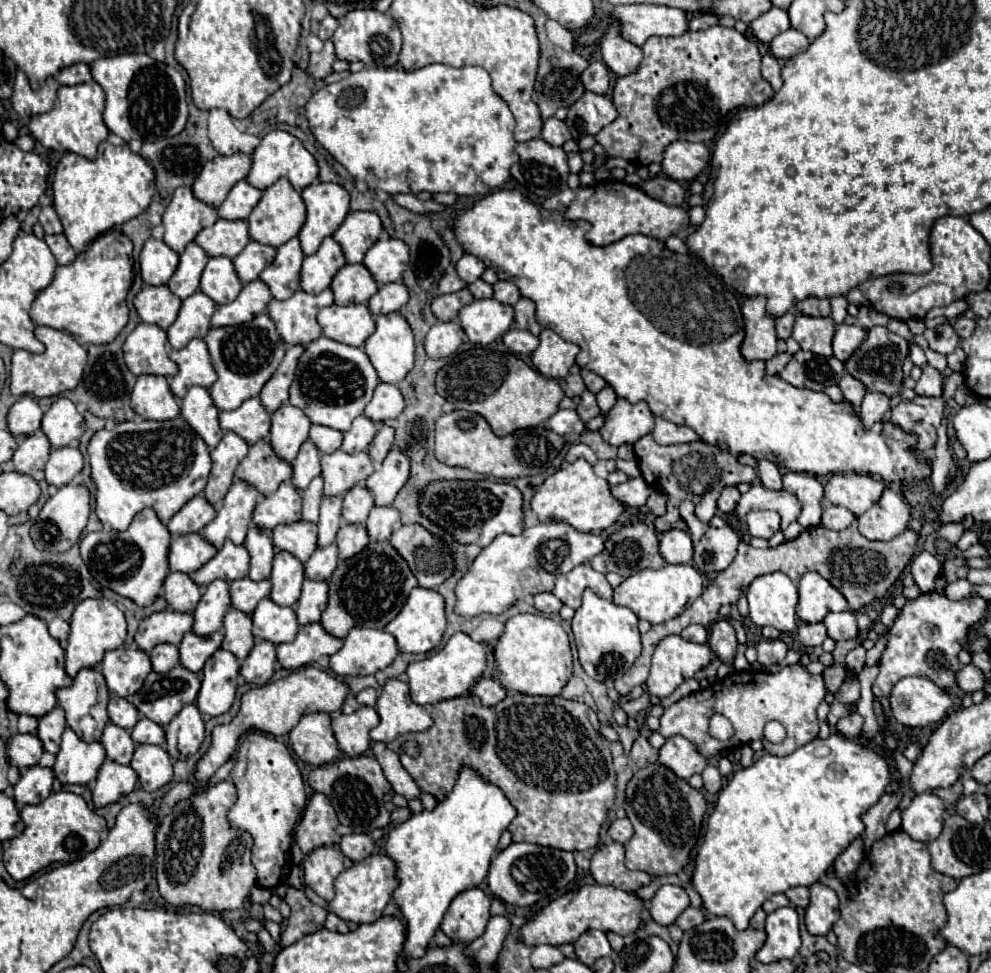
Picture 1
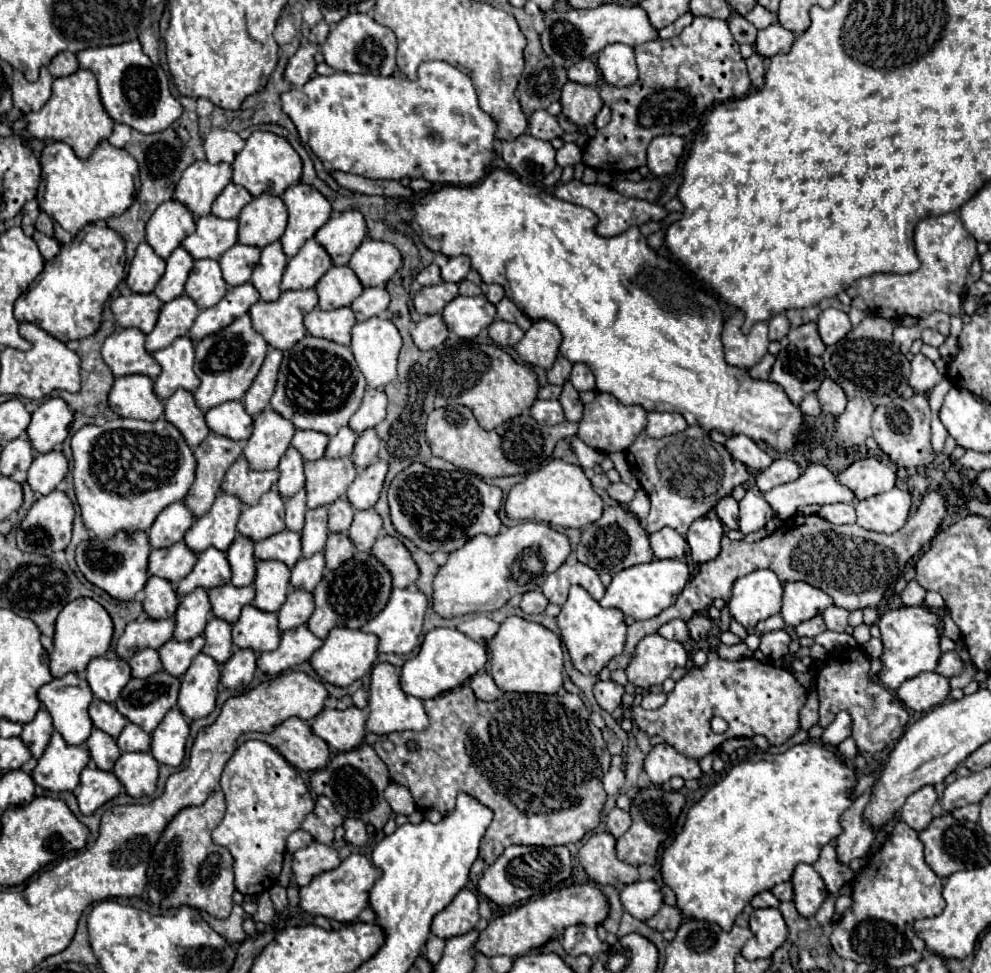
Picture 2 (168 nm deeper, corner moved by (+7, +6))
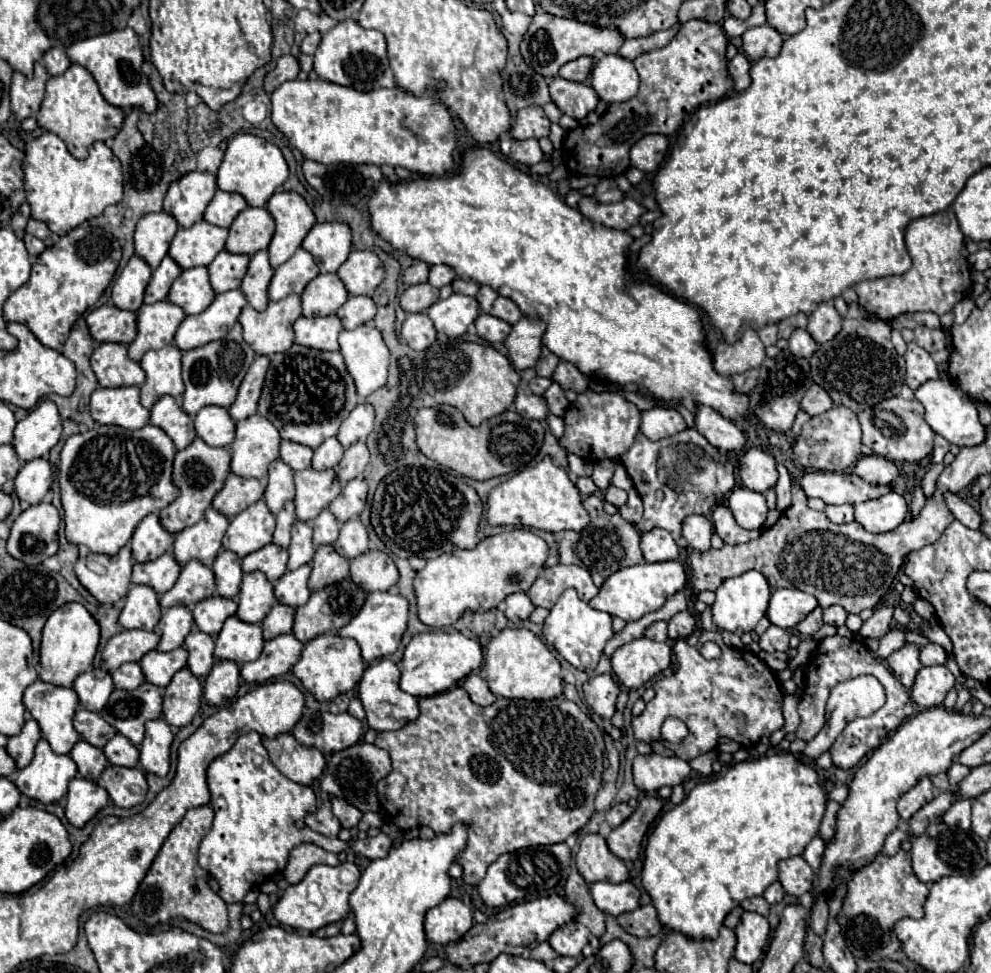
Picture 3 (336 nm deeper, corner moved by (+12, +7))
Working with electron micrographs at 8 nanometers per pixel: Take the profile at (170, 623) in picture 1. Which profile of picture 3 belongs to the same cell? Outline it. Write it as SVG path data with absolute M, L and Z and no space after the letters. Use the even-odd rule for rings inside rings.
M122 629L114 635L104 651L100 667L108 673L114 673L120 665L140 661L148 651L156 649L158 633L156 631L142 631L142 629Z

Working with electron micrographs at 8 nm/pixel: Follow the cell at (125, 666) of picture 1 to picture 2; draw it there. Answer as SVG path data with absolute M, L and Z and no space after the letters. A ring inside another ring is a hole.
M99 656L89 662L85 678L99 700L115 702L119 698L119 692L131 680L131 668L125 660L117 656Z

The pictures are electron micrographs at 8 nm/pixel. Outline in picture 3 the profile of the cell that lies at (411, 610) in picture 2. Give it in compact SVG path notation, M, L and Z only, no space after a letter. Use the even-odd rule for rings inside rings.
M368 593L360 611L354 615L354 619L348 625L344 625L338 631L338 635L354 639L360 645L362 659L366 663L372 663L380 657L392 655L398 649L400 639L406 631L406 623L408 623L408 601L402 599L402 595L398 595L398 593Z

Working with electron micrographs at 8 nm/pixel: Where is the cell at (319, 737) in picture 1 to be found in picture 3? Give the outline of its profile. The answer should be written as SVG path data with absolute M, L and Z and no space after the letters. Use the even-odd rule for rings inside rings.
M290 733L278 735L274 739L262 739L272 765L290 781L300 785L310 785L324 771L326 759L318 749L302 747Z

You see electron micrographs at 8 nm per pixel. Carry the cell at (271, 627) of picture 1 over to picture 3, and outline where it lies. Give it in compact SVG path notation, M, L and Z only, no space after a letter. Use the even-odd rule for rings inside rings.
M232 615L230 619L226 619L222 631L216 637L214 657L220 661L246 663L258 659L262 647L264 647L262 627L242 623L238 617Z

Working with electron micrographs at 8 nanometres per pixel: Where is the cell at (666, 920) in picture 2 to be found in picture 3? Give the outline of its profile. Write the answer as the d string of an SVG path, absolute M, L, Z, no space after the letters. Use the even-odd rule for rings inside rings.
M644 905L644 907L638 907L634 911L622 913L616 917L616 923L626 933L636 935L636 937L650 937L650 935L662 933L662 927L658 923L658 917L656 917L656 911L652 905Z

